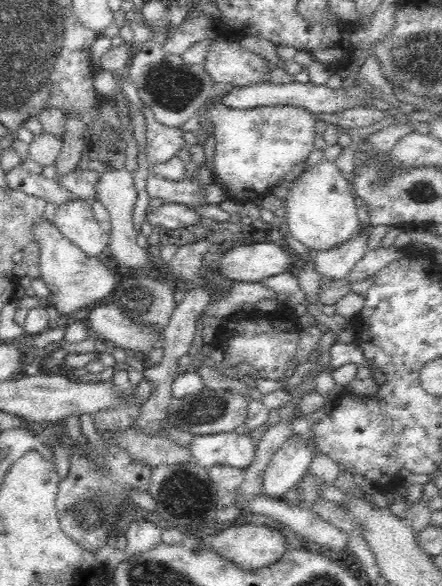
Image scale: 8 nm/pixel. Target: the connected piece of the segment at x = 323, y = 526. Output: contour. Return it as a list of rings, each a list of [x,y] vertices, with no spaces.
[[[264,494],[249,504],[249,510],[280,520],[284,526],[294,530],[300,537],[309,538],[316,545],[326,546],[331,551],[342,551],[349,544],[347,534],[323,521],[318,515],[300,507],[288,505],[284,501],[274,501]]]

